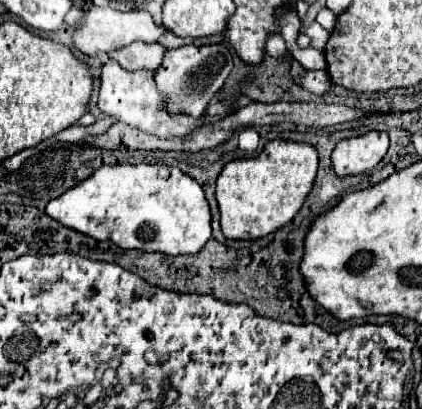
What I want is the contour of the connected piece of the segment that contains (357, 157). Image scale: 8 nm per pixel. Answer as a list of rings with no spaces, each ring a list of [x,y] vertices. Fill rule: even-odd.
[[[370,131],[360,137],[342,139],[332,151],[334,171],[344,175],[358,175],[374,169],[388,151],[388,135],[384,131]]]

